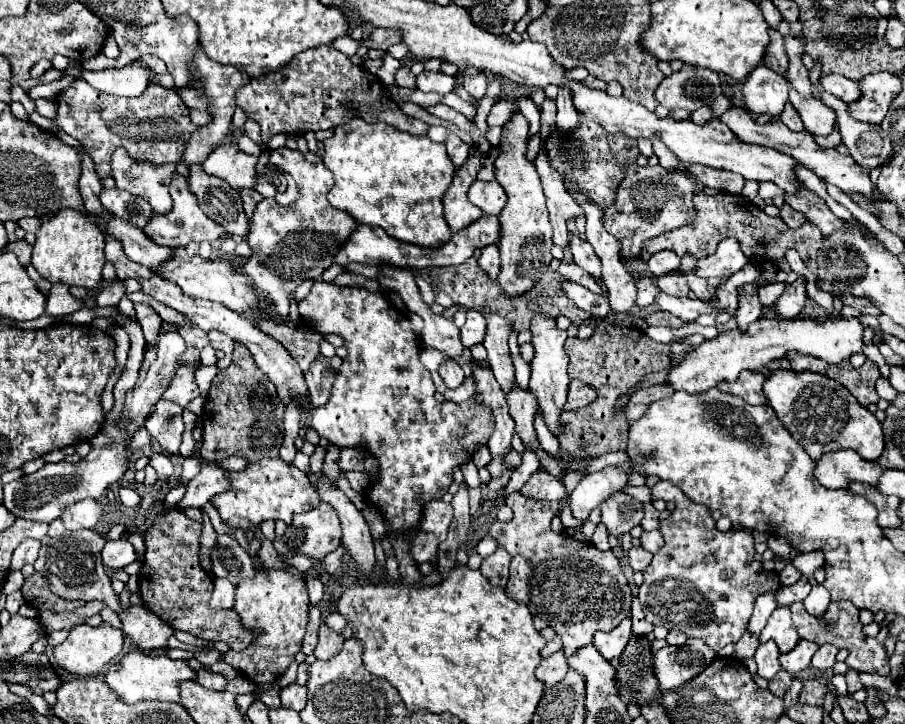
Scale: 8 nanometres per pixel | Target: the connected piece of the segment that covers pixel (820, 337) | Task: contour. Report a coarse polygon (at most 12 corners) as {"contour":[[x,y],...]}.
{"contour":[[843,316],[759,318],[705,340],[667,376],[705,392],[791,352],[827,364],[865,350]]}

